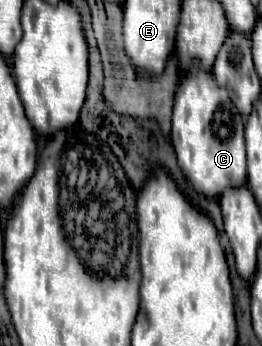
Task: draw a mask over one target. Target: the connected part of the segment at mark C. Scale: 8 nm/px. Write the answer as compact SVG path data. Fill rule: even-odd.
M190 70L180 78L170 138L178 156L178 164L188 176L188 182L208 200L220 198L226 188L238 188L246 184L244 122L228 92L216 86L210 72Z

